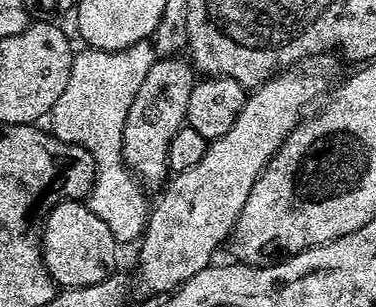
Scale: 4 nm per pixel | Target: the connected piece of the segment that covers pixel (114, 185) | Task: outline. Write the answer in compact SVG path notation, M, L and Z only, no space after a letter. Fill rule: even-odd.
M145 40L120 51L89 47L81 51L75 52L72 59L68 87L64 87L60 99L50 108L49 128L61 141L82 145L90 152L96 170L94 188L88 198L90 210L108 223L108 231L112 231L115 241L137 242L146 228L148 201L146 205L143 186L123 162L122 132L124 119L128 119L128 107L132 107L136 91L140 91L140 83L144 83L144 75L148 75L148 67L152 67L156 59L154 49L151 42Z

